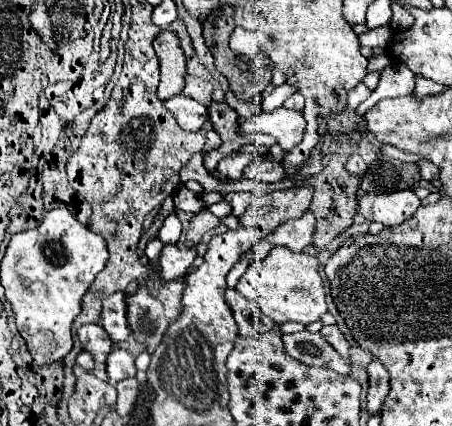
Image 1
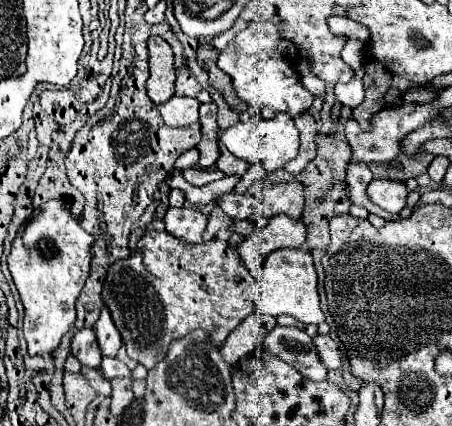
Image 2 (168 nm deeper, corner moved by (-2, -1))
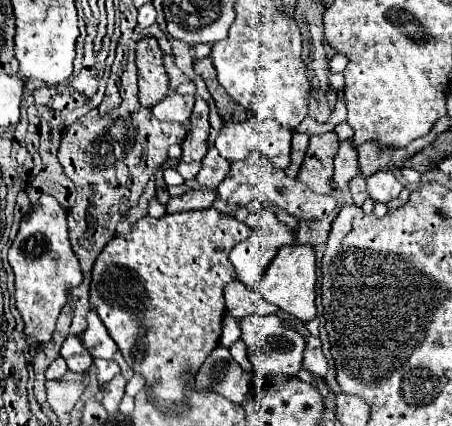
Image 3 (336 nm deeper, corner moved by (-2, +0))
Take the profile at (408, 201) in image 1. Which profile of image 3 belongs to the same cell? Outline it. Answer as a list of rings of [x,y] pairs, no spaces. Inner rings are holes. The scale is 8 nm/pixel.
[[[378,171],[366,179],[368,183],[368,193],[374,201],[388,203],[396,199],[402,191],[402,183],[390,173],[390,171]]]

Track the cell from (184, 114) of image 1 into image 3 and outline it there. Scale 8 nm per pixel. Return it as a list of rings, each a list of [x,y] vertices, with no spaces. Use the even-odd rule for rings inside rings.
[[[172,91],[152,107],[152,113],[160,121],[178,121],[186,125],[190,121],[192,109],[194,109],[194,95],[180,95]]]

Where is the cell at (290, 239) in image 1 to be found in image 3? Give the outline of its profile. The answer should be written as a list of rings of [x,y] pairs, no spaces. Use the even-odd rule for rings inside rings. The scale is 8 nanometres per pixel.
[[[258,211],[256,219],[258,227],[252,229],[250,237],[230,251],[230,261],[238,273],[238,281],[254,291],[258,291],[258,283],[278,249],[292,245],[296,239],[294,229],[278,221],[272,211]]]

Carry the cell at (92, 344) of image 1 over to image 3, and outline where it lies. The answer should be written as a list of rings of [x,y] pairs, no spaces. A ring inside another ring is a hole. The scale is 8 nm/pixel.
[[[70,335],[64,341],[60,355],[66,359],[68,369],[76,373],[86,373],[94,363],[94,357],[88,353],[88,349],[84,349],[84,343],[80,341],[78,335]]]

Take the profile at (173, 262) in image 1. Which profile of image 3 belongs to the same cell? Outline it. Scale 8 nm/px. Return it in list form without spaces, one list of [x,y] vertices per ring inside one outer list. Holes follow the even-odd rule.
[[[198,189],[198,191],[186,191],[180,197],[172,197],[166,203],[166,213],[180,213],[180,211],[202,211],[210,209],[212,201],[216,195],[208,189]]]

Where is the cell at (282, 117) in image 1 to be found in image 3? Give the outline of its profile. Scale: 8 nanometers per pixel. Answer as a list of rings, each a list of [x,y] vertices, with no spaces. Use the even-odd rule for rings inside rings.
[[[250,117],[244,123],[226,123],[220,129],[220,135],[214,141],[214,147],[220,151],[220,155],[228,161],[240,161],[252,155],[254,151],[264,153],[274,165],[280,169],[286,169],[290,163],[290,141],[292,141],[292,129],[284,129],[282,125],[276,125],[276,121],[260,119],[260,117]]]

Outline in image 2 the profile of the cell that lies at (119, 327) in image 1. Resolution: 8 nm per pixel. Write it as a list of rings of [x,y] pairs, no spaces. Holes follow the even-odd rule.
[[[106,306],[100,310],[100,318],[94,324],[94,334],[98,338],[100,352],[104,356],[114,358],[118,354],[120,346],[122,346],[122,340],[120,340],[120,334],[118,334],[118,330],[116,330],[116,326],[114,326],[114,322],[112,322]]]

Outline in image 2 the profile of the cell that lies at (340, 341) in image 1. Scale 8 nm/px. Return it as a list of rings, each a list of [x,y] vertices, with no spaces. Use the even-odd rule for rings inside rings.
[[[326,334],[326,336],[316,336],[314,346],[318,350],[318,358],[328,370],[338,370],[342,366],[342,356],[336,346],[336,342]]]

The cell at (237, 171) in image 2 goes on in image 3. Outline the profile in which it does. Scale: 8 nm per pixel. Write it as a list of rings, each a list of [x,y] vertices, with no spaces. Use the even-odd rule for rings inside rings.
[[[210,145],[204,161],[202,161],[202,171],[196,175],[196,181],[200,187],[206,187],[206,189],[216,189],[218,183],[226,177],[228,169],[230,167],[230,161],[224,161],[218,153],[218,149],[214,145]]]

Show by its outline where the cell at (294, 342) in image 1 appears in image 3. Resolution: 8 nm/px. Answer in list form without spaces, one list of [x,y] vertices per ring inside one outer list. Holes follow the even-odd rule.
[[[248,315],[240,321],[242,327],[242,341],[248,347],[248,359],[253,366],[254,383],[266,382],[267,375],[298,375],[302,371],[302,355],[304,355],[304,347],[306,341],[304,337],[286,327],[284,321],[278,315]]]

